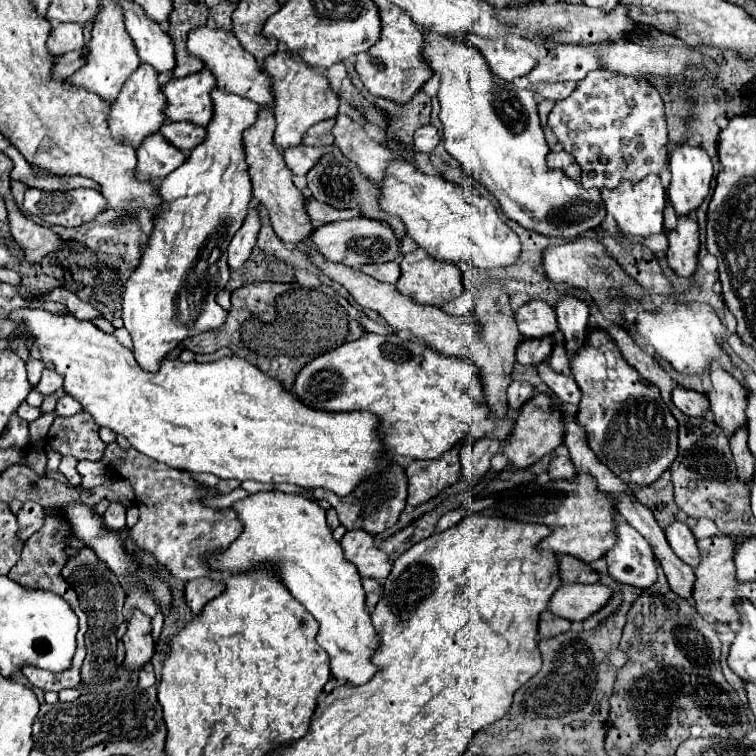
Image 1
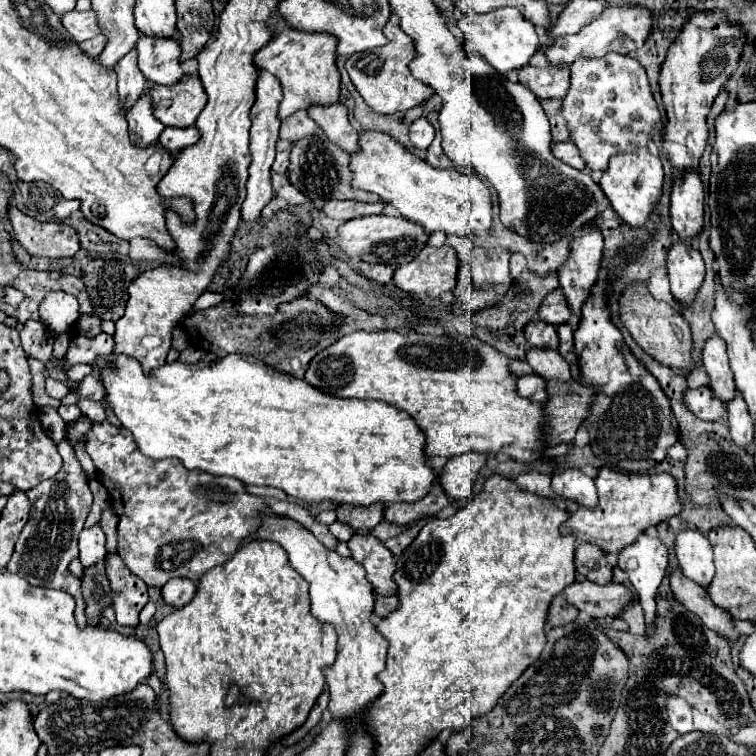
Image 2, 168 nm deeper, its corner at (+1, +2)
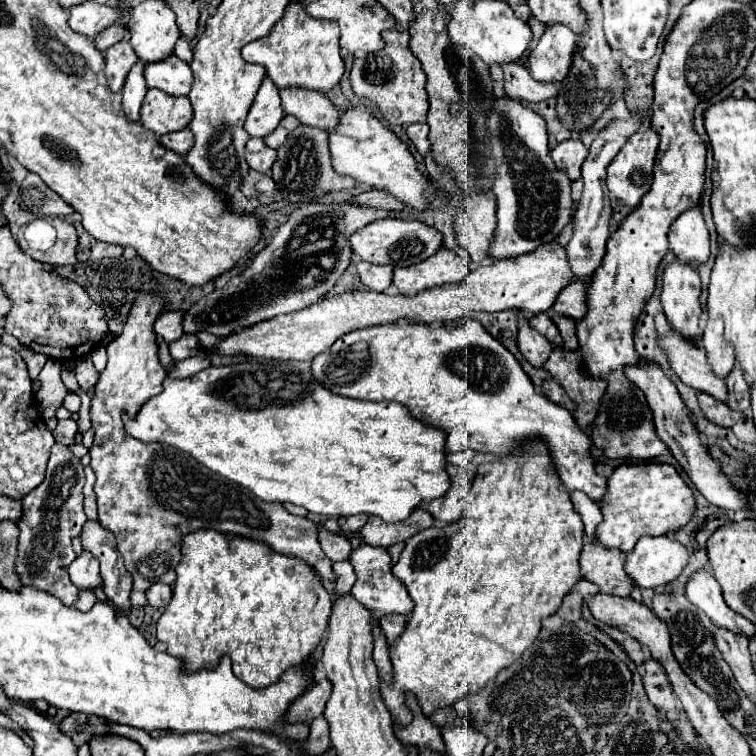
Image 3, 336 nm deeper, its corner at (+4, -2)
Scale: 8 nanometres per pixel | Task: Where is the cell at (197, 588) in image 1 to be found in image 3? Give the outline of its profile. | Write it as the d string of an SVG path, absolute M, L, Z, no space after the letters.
M156 582L147 590L147 602L153 606L153 608L159 608L163 610L173 598L173 588L169 584L163 584Z

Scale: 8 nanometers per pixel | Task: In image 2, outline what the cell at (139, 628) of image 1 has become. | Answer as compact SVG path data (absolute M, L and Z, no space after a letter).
M116 552L106 554L106 574L112 588L116 622L124 626L138 626L138 614L148 602L148 586L124 566Z

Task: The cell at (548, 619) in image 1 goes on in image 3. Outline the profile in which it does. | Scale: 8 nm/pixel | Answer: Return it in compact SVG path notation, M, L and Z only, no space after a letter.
M571 590L565 598L561 608L557 610L557 616L565 622L577 622L581 620L581 606L583 606L583 596L575 590Z

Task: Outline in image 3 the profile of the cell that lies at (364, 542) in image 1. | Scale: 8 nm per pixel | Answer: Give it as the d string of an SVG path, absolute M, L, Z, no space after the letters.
M361 542L361 546L351 552L349 562L355 568L357 576L357 582L351 592L361 604L365 604L365 608L375 614L411 614L413 600L409 598L405 586L391 574L391 558L385 548Z

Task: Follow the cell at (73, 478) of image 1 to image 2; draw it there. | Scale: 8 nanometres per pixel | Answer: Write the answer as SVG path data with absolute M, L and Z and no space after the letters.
M62 440L58 444L58 452L62 456L60 472L54 478L48 478L38 486L26 490L26 496L32 504L30 520L20 532L8 570L12 574L18 574L32 586L44 586L72 594L76 600L76 622L80 626L86 626L86 606L80 590L80 578L70 574L68 564L78 556L78 534L82 532L88 512L92 508L92 492L88 488L86 472L82 470L72 444L68 440Z

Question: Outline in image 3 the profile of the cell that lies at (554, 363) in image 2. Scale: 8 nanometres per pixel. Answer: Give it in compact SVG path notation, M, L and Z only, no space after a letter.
M521 312L521 318L519 318L517 346L519 346L521 354L529 360L529 364L533 364L535 368L541 368L553 352L553 344L545 336L535 334L535 330L529 326L529 320L523 312Z

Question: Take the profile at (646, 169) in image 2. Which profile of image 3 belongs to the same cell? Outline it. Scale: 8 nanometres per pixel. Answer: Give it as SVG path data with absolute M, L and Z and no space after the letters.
M651 128L639 130L633 136L627 138L627 142L619 150L619 154L607 166L607 188L609 188L609 192L623 206L627 206L631 210L635 210L639 206L643 194L651 186L651 180L653 180L653 162L655 162L657 146L659 146L659 138L657 138L657 132L655 130L651 130Z

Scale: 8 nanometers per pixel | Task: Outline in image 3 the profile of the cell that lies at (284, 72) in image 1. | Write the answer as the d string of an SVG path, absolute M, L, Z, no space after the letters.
M291 2L285 8L285 16L273 26L273 30L255 42L249 42L241 50L243 58L251 64L259 64L267 70L273 84L283 88L305 88L315 92L329 92L339 84L345 68L339 56L339 30L335 22L319 22L309 18L303 4Z

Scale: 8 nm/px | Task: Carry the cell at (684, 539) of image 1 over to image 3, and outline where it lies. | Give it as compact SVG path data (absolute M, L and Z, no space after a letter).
M697 570L691 574L687 586L685 586L685 596L691 604L701 608L717 626L723 626L727 630L753 636L755 634L755 624L747 622L729 606L725 606L725 600L721 598L721 586L713 578L709 570Z

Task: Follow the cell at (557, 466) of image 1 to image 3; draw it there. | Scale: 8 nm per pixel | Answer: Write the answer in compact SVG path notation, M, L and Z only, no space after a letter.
M571 490L569 496L571 496L571 502L573 502L573 506L575 506L575 512L577 512L577 514L581 516L581 520L583 520L585 534L587 534L589 538L593 538L597 524L603 520L597 502L591 500L585 492L577 492L577 490Z

